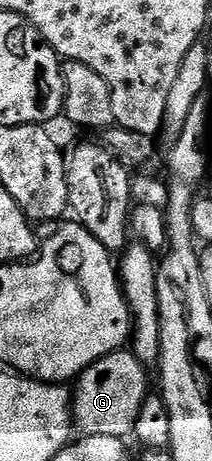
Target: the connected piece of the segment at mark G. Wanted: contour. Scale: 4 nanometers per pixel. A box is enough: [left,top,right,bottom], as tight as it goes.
[72,349,150,439]

